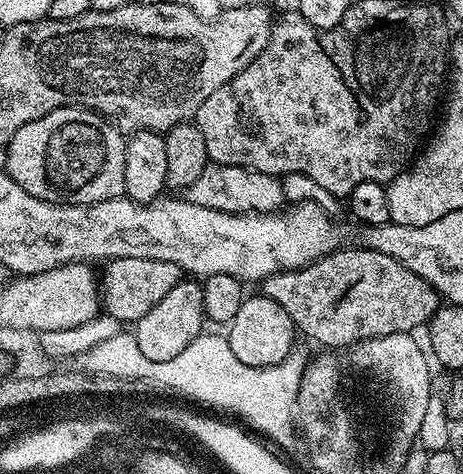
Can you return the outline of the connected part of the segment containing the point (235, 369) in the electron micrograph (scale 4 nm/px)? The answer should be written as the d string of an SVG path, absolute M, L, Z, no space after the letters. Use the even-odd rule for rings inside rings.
M122 331L79 357L80 368L87 372L119 375L124 379L155 379L159 388L171 390L191 401L202 401L206 410L222 409L222 414L234 413L242 417L250 430L258 429L262 438L271 440L282 450L298 444L295 432L295 414L299 383L305 374L307 357L300 351L290 353L283 363L271 367L247 367L239 363L229 350L229 338L217 333L202 332L179 355L168 361L151 362L139 351L134 334ZM167 388L167 389L166 389ZM249 425L250 426L249 426Z

